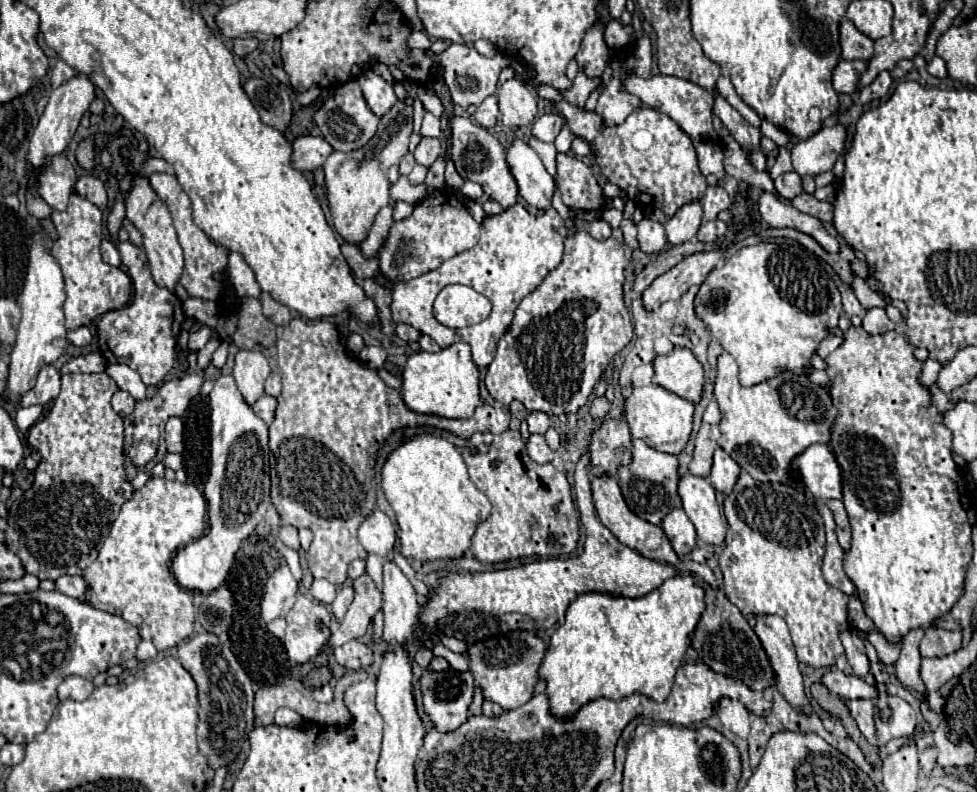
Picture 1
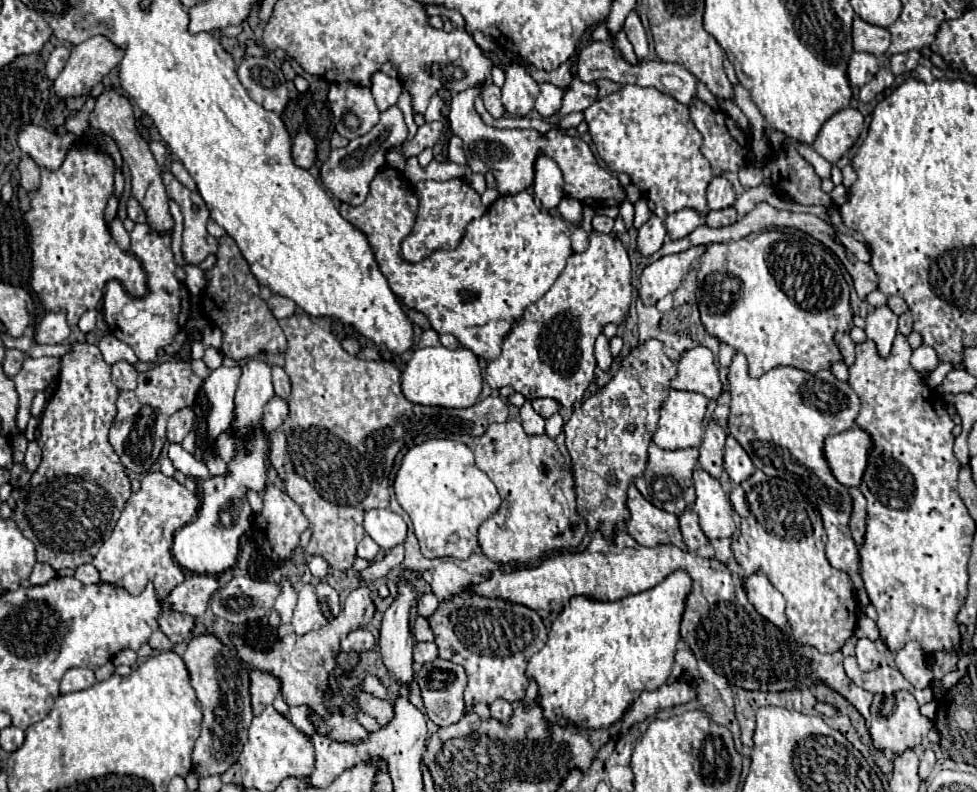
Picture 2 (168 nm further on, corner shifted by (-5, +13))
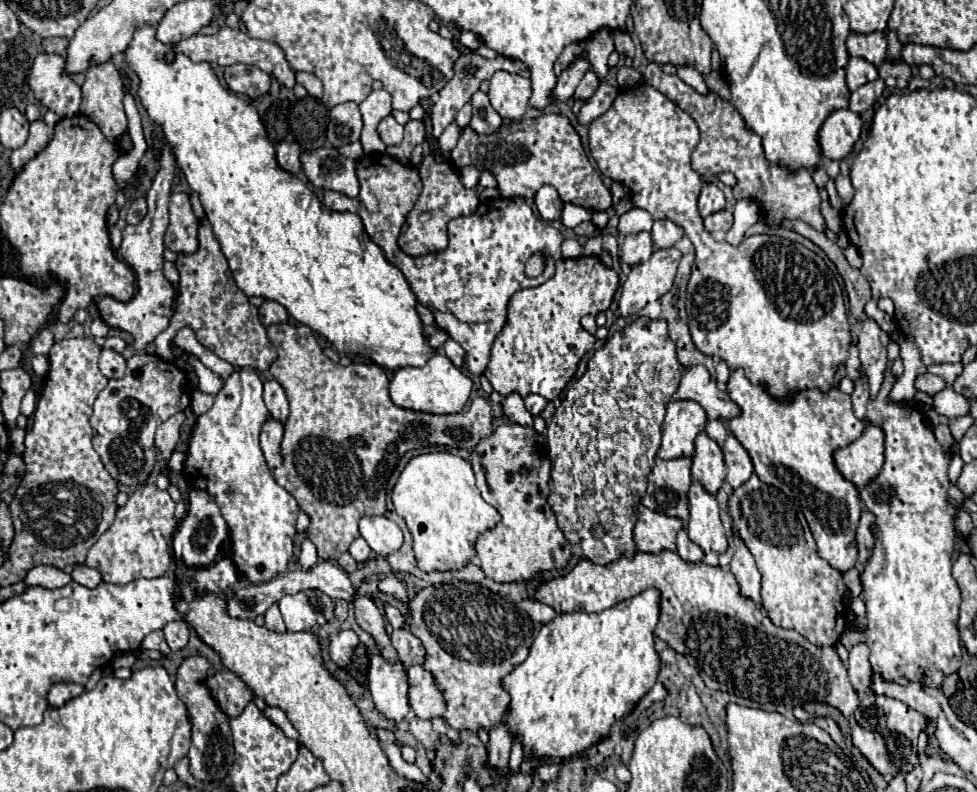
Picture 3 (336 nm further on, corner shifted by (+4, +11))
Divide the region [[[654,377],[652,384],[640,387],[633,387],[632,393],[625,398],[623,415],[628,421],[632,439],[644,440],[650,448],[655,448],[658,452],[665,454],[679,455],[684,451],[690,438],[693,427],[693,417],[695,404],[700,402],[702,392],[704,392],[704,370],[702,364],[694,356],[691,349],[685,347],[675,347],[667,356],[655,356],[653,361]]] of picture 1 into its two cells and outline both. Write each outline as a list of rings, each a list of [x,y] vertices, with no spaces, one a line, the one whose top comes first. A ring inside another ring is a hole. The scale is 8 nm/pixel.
[[[675,347],[667,356],[655,356],[654,385],[698,404],[704,392],[704,370],[691,349]]]
[[[654,385],[633,387],[632,393],[625,398],[623,415],[628,421],[632,439],[644,440],[650,448],[665,454],[679,455],[684,451],[693,427],[695,404]]]

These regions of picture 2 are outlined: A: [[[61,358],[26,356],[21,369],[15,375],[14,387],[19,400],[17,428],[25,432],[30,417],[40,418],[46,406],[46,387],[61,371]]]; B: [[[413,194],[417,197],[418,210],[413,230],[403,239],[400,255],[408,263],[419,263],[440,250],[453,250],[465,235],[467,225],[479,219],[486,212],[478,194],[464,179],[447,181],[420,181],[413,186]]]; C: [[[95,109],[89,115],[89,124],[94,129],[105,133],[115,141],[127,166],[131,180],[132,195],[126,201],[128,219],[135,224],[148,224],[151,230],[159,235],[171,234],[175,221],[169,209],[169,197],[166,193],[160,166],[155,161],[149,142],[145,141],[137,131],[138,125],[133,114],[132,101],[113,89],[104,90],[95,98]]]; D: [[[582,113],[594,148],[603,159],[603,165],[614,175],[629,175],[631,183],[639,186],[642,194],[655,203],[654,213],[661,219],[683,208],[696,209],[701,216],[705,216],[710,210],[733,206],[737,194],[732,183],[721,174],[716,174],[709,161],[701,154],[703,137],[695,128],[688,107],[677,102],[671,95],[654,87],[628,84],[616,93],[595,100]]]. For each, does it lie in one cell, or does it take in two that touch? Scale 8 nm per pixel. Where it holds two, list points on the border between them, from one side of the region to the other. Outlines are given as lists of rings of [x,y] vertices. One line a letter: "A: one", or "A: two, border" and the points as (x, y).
A: two, border (43, 392), (39, 391), (30, 402), (29, 411), (32, 415)
B: one
C: two, border (131, 195), (144, 211), (146, 223)
D: two, border (715, 173), (708, 183), (705, 192), (706, 203), (710, 209)

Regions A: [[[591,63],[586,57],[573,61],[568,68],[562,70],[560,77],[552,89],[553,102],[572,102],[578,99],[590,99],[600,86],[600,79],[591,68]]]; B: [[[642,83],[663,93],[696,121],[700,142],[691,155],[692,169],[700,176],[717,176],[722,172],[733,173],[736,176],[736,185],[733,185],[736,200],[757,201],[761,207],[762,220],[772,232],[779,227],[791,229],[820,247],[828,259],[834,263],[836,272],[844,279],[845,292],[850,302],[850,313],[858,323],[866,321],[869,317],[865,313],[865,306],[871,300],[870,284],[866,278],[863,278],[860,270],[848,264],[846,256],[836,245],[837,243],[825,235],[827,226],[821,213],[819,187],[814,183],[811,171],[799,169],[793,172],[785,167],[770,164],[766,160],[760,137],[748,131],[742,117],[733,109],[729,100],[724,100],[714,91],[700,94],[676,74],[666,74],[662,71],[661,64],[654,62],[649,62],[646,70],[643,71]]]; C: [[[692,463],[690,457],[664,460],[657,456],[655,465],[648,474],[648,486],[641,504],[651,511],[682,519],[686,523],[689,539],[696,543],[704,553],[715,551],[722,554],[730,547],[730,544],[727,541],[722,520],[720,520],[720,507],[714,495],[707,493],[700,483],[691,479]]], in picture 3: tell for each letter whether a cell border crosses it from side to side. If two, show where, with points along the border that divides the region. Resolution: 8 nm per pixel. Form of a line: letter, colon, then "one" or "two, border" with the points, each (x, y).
A: two, border (590, 67), (583, 74), (574, 90), (573, 100)
B: two, border (783, 226), (782, 223), (786, 219), (796, 219), (823, 232)
C: two, border (693, 481), (687, 490), (688, 520), (685, 522)

